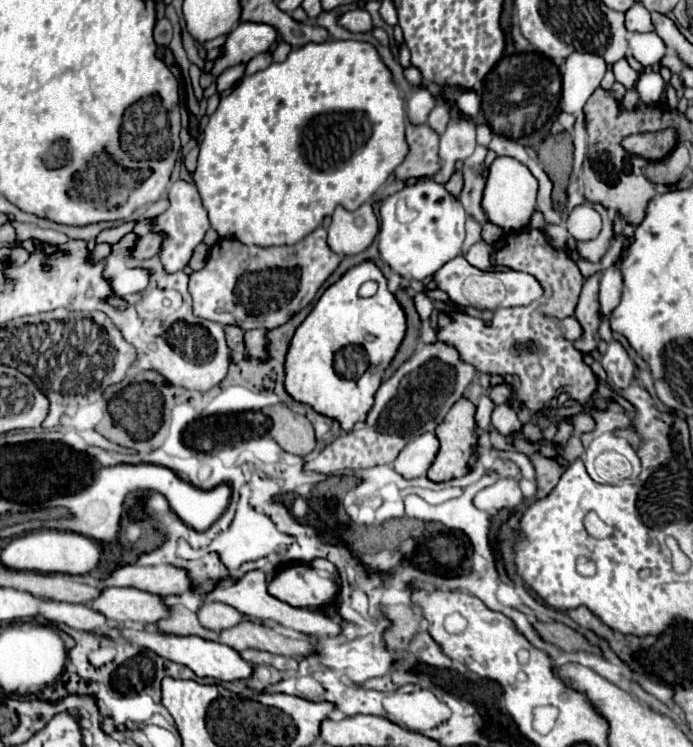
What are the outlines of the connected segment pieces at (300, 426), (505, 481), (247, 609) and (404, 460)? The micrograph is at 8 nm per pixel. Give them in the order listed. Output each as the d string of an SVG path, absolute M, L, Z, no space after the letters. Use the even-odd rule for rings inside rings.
M286 404L270 406L266 416L272 420L272 430L268 434L276 438L276 432L280 432L282 450L296 456L306 456L314 450L314 434L310 430L312 424L304 416L294 414Z
M502 478L494 486L480 490L474 498L476 508L488 514L496 514L502 508L516 508L522 502L524 502L524 494L520 490L520 482L514 478Z
M250 570L246 572L242 578L222 578L216 582L214 590L206 594L206 600L212 602L224 602L232 608L236 608L240 614L246 614L250 620L268 620L268 622L278 622L284 628L302 632L306 636L340 636L342 634L342 626L338 622L334 622L330 616L320 614L320 612L312 612L312 610L300 610L300 608L292 608L276 598L272 598L266 592L266 576L262 570Z
M430 432L412 440L394 460L394 468L404 478L424 476L438 454L438 438Z

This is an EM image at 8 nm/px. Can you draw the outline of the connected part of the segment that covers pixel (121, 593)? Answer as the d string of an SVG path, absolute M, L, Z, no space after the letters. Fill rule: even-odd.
M104 588L90 606L116 624L150 624L170 616L170 606L162 596L136 588Z

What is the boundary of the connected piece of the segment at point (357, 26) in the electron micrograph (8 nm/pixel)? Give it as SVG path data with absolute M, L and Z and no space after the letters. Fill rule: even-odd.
M356 8L356 10L344 12L338 18L338 24L344 26L344 28L348 28L350 32L368 32L368 30L372 30L370 14L364 8Z

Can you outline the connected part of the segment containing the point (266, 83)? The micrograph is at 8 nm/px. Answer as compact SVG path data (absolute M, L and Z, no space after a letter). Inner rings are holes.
M326 40L326 42L308 42L300 48L294 48L284 62L274 62L266 70L256 72L252 76L244 76L240 84L220 100L218 110L210 116L206 128L202 132L199 145L198 168L192 176L204 208L208 210L208 218L212 228L222 238L234 238L242 244L256 246L292 246L306 238L318 224L322 224L324 216L332 214L336 206L344 206L346 210L358 210L364 202L368 202L374 192L386 182L386 178L394 172L394 168L406 158L406 118L404 118L404 98L400 88L392 80L392 72L382 62L380 54L370 42L356 40Z

